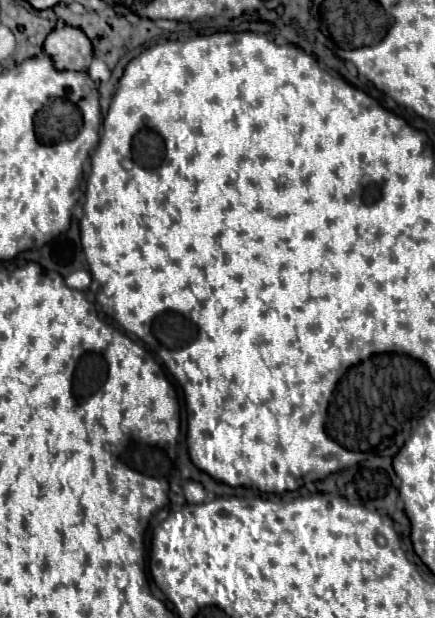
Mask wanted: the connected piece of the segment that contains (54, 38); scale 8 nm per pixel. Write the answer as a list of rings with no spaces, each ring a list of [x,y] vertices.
[[[62,26],[48,34],[44,42],[46,54],[54,60],[58,70],[88,70],[92,62],[92,42],[74,26]]]

